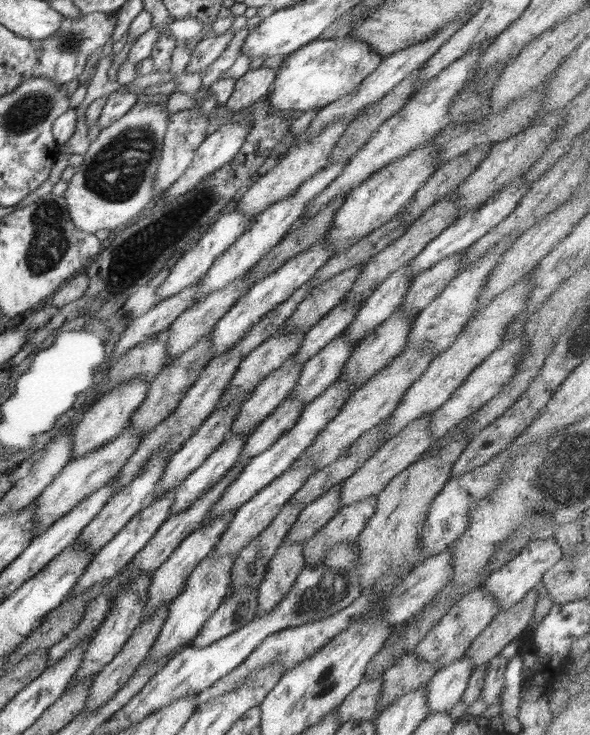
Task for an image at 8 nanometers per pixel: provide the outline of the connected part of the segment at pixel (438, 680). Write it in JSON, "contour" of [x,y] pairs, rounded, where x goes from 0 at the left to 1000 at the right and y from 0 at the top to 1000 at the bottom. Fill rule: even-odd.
{"contour":[[[792,893],[741,912],[722,933],[727,963],[724,973],[734,969],[761,969],[769,958],[776,958],[793,933],[798,917],[798,898]]]}

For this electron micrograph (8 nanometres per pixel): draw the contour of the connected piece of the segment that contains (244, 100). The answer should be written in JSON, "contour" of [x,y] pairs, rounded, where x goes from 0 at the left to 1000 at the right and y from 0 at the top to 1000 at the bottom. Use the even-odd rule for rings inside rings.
{"contour":[[[446,90],[417,98],[398,109],[397,122],[381,144],[390,152],[403,152],[427,144],[431,139],[441,139],[458,128],[464,107],[466,95]]]}

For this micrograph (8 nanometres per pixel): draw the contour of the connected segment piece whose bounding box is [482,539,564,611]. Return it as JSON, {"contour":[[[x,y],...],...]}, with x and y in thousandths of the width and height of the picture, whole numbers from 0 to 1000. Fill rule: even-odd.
{"contour":[[[939,733],[902,737],[881,748],[851,773],[832,778],[817,795],[819,803],[829,805],[844,818],[851,831],[858,831],[883,819],[885,814],[890,814],[905,799],[919,796],[920,781],[932,776],[954,755],[953,744],[946,743]]]}

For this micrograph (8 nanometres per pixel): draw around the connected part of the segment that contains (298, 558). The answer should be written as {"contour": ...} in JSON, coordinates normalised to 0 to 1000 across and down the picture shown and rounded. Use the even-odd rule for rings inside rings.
{"contour":[[[481,737],[471,746],[436,800],[437,827],[432,839],[458,833],[485,814],[502,786],[517,773],[514,752],[515,739]]]}

